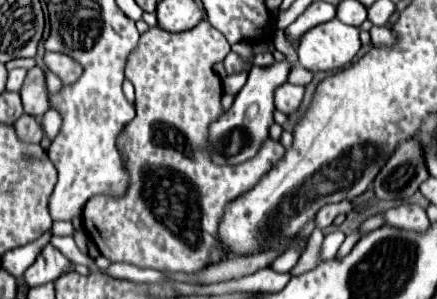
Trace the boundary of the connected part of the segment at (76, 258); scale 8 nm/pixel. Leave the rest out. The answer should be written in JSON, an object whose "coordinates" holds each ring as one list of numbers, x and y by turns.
{"coordinates":[[53,236,53,238,51,238,51,244,53,244,59,252,63,252,73,264,89,264,87,256,79,252,79,248,77,248,77,244,75,244,75,240,73,240,71,236]]}

